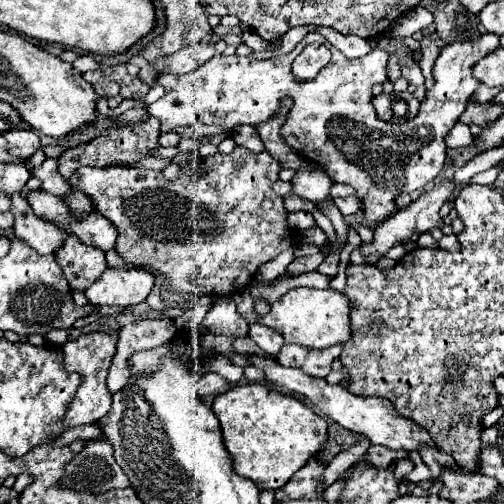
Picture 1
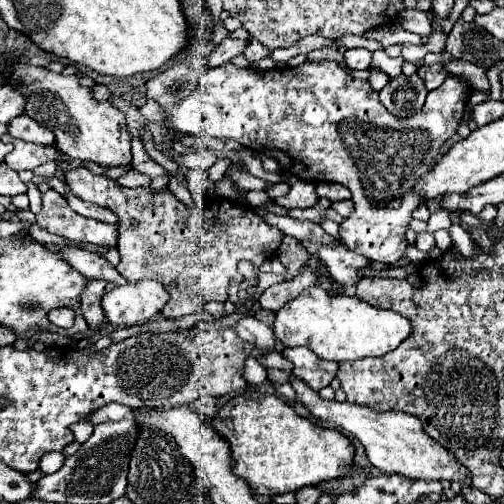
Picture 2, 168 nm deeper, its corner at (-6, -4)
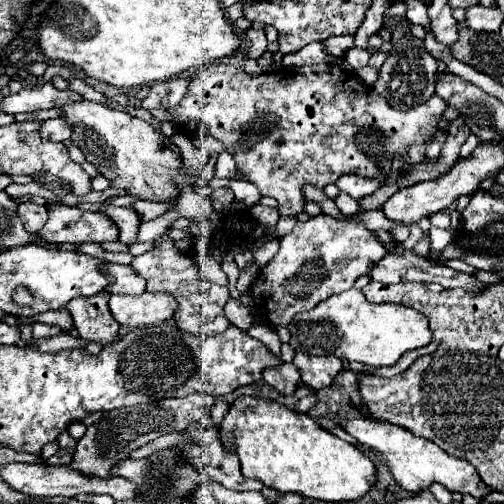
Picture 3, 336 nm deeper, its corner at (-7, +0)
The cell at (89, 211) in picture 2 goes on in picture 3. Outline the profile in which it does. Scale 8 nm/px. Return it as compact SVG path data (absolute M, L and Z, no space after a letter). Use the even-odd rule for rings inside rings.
M107 204L103 210L107 216L111 216L111 220L115 220L117 228L119 228L119 240L127 246L137 242L137 230L139 230L139 218L135 214L133 208L119 208L119 206L111 206Z

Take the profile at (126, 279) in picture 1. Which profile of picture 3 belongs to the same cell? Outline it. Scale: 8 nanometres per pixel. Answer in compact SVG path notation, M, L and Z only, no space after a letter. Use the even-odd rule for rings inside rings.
M145 292L141 296L111 294L109 310L121 326L129 328L159 326L173 318L177 310L177 300L173 300L173 296L169 294L151 294L151 292Z

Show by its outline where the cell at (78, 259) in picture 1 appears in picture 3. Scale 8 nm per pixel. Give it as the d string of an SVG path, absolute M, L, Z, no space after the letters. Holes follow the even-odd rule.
M99 292L91 298L75 298L69 302L69 314L73 316L73 324L79 330L79 336L85 340L93 340L101 346L109 346L119 338L119 322L109 312L107 306L109 294Z

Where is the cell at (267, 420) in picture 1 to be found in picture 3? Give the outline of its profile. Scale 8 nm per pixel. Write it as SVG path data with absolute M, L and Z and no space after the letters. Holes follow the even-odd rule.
M239 396L221 422L225 446L233 446L247 478L261 480L279 492L295 492L323 502L355 502L377 482L375 464L353 444L323 430L307 414L299 414L273 400Z

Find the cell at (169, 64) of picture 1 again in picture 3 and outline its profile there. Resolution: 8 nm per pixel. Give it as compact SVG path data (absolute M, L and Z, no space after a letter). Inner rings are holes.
M253 28L247 30L245 40L247 40L247 54L253 60L257 60L267 50L267 38L263 30L253 30Z

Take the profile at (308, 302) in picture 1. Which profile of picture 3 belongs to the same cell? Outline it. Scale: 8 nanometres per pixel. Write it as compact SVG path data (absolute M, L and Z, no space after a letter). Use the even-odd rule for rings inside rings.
M357 288L329 296L313 310L301 312L289 324L289 330L289 344L297 352L307 352L313 356L335 356L339 360L361 362L371 368L395 366L405 352L423 348L431 342L429 322L421 312L399 304L367 302L363 292Z

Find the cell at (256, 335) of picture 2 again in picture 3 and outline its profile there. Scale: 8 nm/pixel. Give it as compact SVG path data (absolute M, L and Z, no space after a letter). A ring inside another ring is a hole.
M231 298L225 302L225 316L231 320L233 326L237 326L239 330L249 330L253 326L253 316L251 312L241 304L239 298Z

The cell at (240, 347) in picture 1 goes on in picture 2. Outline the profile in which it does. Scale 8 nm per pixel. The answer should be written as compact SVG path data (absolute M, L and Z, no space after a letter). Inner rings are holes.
M270 352L270 354L260 354L258 362L266 368L280 368L280 370L290 370L292 364L280 354L280 352Z

